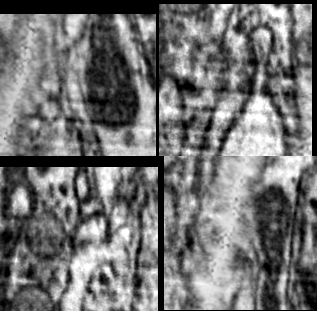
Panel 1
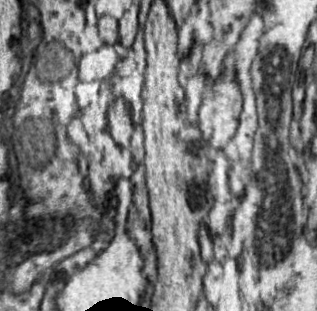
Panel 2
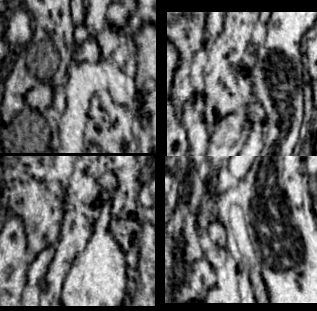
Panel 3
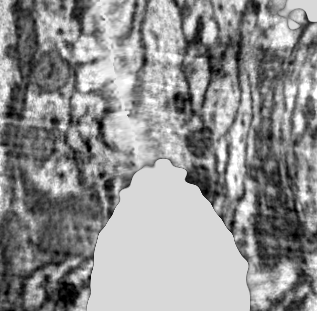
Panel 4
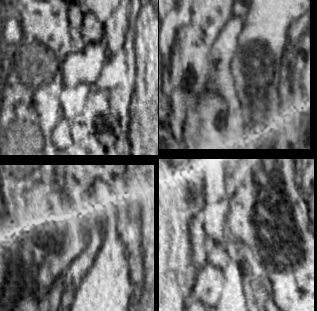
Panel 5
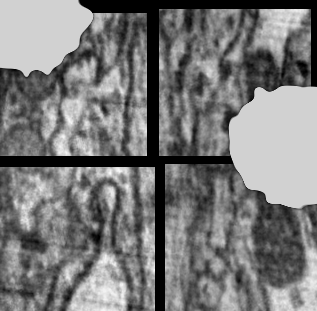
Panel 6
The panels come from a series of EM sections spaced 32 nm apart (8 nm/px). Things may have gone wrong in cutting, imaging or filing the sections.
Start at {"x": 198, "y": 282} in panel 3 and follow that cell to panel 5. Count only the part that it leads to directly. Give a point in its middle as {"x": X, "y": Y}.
{"x": 211, "y": 282}

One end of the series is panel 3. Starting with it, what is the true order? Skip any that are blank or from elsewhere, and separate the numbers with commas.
3, 1, 6, 5, 2, 4

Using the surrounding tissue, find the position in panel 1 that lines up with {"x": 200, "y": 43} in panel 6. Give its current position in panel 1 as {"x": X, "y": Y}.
{"x": 213, "y": 196}

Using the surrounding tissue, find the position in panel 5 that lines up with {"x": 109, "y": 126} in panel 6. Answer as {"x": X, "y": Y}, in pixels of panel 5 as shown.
{"x": 111, "y": 118}

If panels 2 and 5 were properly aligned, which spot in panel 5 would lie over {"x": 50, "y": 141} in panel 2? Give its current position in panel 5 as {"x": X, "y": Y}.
{"x": 36, "y": 144}

